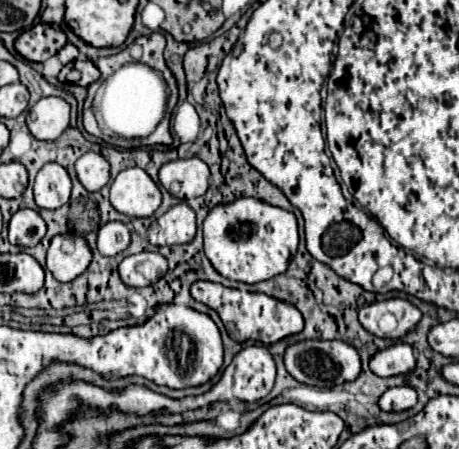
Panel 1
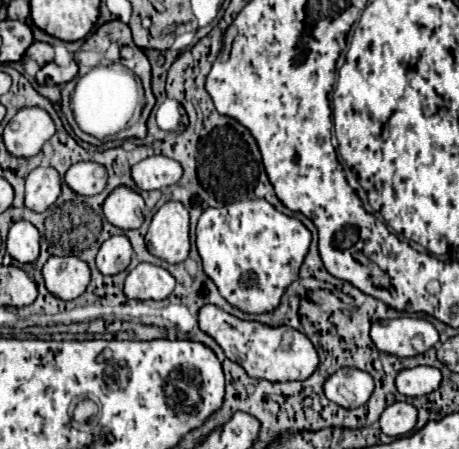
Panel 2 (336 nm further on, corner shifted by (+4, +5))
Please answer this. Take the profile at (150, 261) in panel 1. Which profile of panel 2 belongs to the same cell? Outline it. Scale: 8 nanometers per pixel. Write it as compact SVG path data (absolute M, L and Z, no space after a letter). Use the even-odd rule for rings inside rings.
M140 262L124 282L124 294L136 300L162 300L174 290L174 276L156 264Z

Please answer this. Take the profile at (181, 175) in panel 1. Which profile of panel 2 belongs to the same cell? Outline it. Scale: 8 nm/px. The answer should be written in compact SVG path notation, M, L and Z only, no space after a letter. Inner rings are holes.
M150 156L132 168L132 178L142 190L160 190L176 184L182 172L180 162L166 156Z

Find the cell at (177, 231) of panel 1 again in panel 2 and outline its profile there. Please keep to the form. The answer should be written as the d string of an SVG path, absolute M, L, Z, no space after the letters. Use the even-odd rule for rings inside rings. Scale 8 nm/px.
M166 202L146 232L148 250L172 264L184 262L190 252L190 216L184 204Z

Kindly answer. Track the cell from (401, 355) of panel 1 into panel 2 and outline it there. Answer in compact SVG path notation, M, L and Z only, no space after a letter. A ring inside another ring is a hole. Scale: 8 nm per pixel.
M416 366L404 368L396 376L396 388L404 396L424 396L438 388L442 374L438 368L432 366Z

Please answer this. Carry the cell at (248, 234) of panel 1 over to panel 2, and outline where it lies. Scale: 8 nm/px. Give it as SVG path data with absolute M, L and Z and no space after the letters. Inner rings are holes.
M244 200L244 202L234 202L222 208L208 208L200 216L198 228L196 228L196 246L202 258L206 276L218 286L220 294L232 306L238 306L240 310L250 314L270 312L278 306L286 286L298 278L298 268L308 252L310 238L312 236L308 228L300 220L278 212L266 200Z

